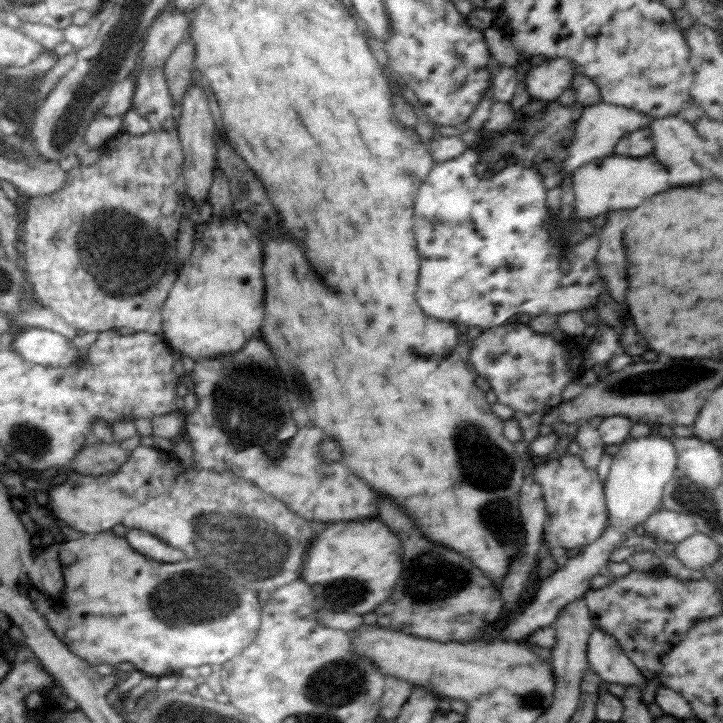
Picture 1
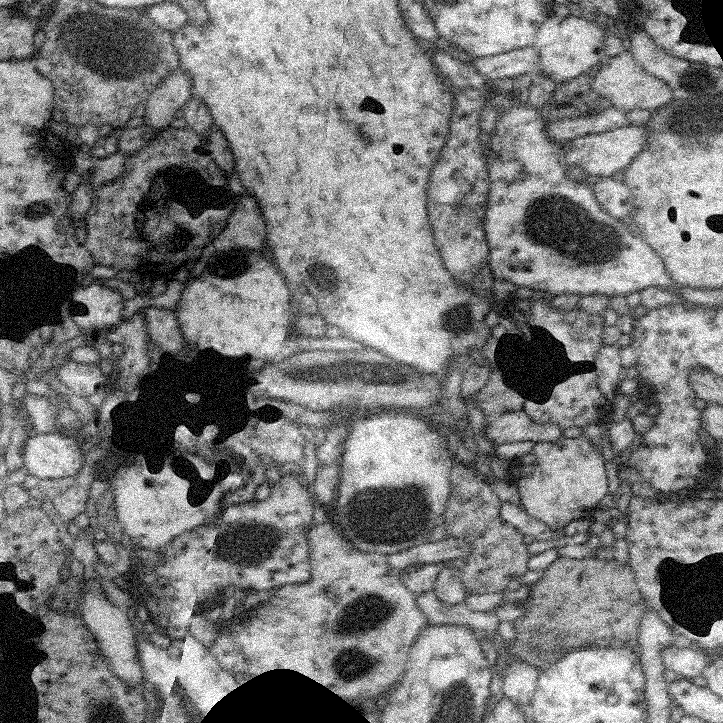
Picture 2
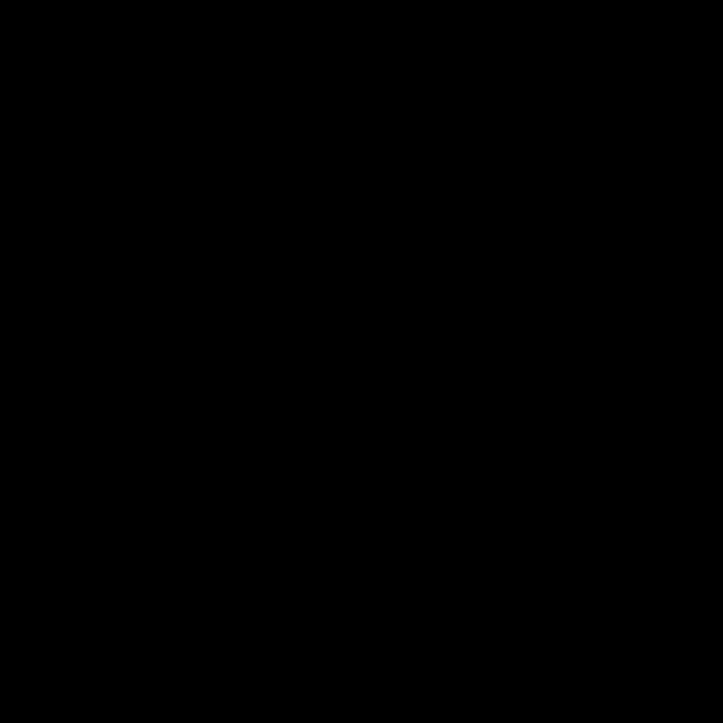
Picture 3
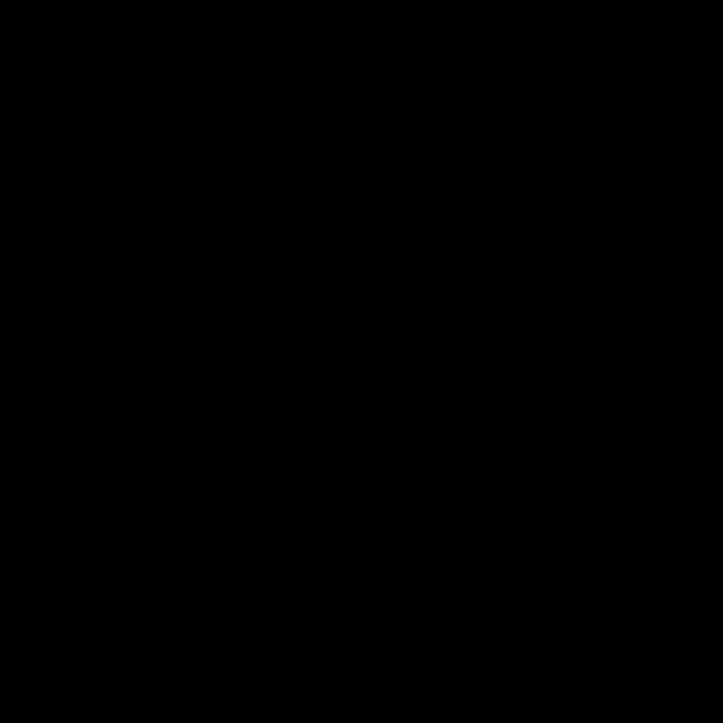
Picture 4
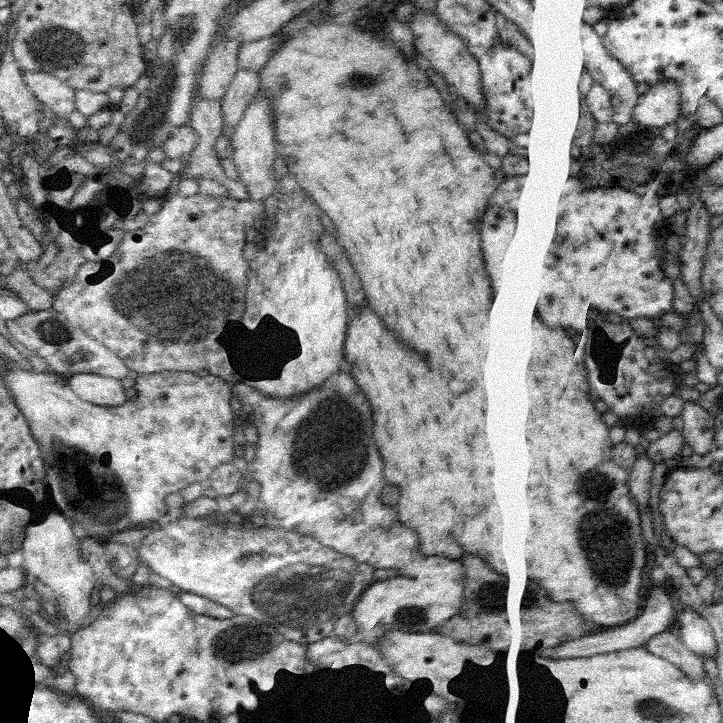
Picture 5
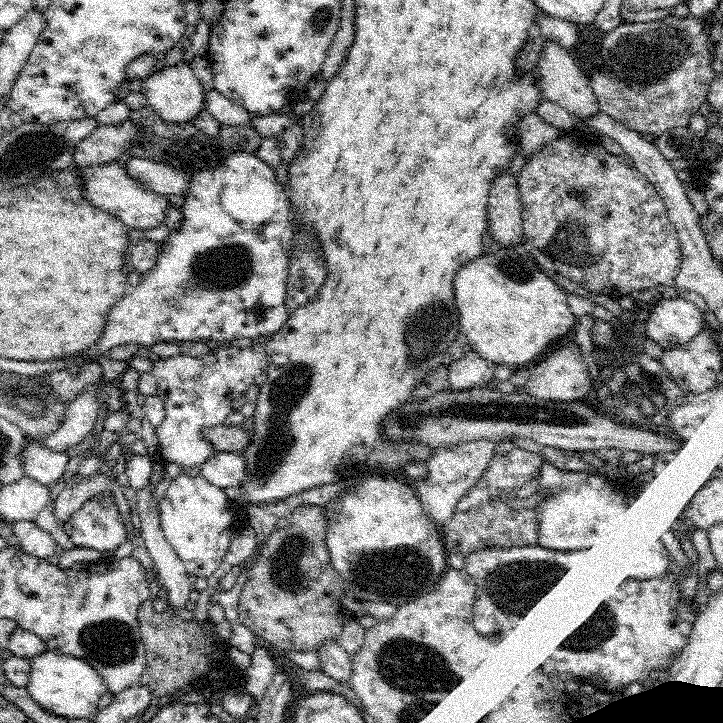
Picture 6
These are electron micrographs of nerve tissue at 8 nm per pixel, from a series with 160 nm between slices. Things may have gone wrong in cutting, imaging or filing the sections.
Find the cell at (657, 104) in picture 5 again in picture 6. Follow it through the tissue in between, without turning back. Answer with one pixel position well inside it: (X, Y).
(176, 95)

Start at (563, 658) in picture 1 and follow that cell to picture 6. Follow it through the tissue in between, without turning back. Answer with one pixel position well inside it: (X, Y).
(170, 569)

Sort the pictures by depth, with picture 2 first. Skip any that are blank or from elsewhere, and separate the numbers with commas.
2, 6, 1, 5

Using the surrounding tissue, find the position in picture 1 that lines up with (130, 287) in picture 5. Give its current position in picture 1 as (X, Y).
(82, 235)

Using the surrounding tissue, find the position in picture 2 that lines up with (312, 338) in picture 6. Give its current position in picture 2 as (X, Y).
(451, 288)

